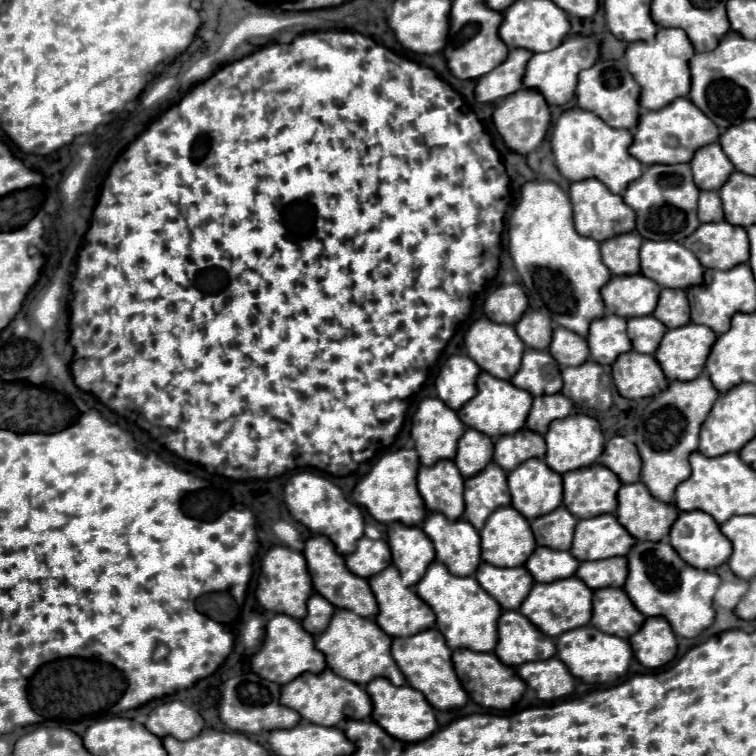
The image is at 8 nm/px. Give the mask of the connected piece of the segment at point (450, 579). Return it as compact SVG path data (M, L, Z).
M437 560L429 564L425 576L417 582L415 592L425 600L437 616L435 626L443 632L445 642L451 650L467 648L473 652L491 652L497 644L497 618L501 616L501 606L491 598L473 576L459 578L447 572Z

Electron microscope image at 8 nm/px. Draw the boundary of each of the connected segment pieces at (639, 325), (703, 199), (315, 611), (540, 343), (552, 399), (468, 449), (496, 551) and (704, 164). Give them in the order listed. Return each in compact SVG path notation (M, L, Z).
M639 316L639 318L627 320L627 336L633 344L633 350L643 354L655 352L665 330L667 328L659 324L659 320L655 320L653 316Z
M701 192L699 194L699 208L697 216L701 222L715 222L723 220L723 208L721 208L721 198L717 192Z
M315 592L307 600L307 616L301 620L301 626L309 634L319 636L319 632L323 632L323 628L327 628L333 612L335 612L335 606Z
M527 310L515 324L515 332L525 346L535 350L547 350L551 342L551 318L541 310Z
M563 394L533 398L533 406L527 416L527 428L539 434L545 434L551 420L565 418L571 412L571 408L573 408L573 402Z
M467 428L467 432L459 440L457 456L453 462L465 478L475 476L475 472L481 472L491 462L491 448L493 442L489 436Z
M513 506L497 508L487 518L485 526L479 530L479 536L481 536L481 560L497 568L523 566L527 562L527 556L531 556L531 552L535 550L535 538L529 528L529 522Z
M719 142L707 144L699 148L691 160L691 170L695 178L695 186L699 190L719 190L727 176L735 170L731 160L721 150Z

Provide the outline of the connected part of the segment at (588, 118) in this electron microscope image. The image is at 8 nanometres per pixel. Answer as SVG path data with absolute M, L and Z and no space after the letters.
M583 108L565 110L559 116L551 134L551 148L553 148L557 170L571 182L597 178L611 192L621 194L627 188L627 184L631 180L637 180L643 172L639 160L635 160L627 150L631 144L631 136L633 134L629 130L615 130L607 126L603 120L599 120L599 116Z

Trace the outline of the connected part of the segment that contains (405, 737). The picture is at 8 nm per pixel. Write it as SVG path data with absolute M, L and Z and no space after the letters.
M373 678L365 686L365 690L373 702L371 718L393 738L397 738L401 742L419 742L419 740L425 740L427 736L431 736L431 732L435 732L435 728L437 728L435 712L433 712L431 704L427 704L425 696L421 692L417 692L415 688L411 688L407 684L405 686L393 686L389 680Z

